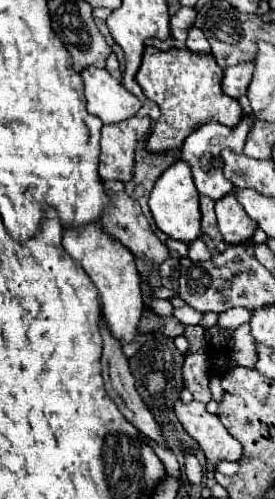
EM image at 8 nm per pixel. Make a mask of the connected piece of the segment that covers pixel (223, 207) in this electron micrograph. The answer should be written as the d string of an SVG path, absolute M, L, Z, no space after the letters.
M227 193L215 203L215 213L217 227L229 245L239 245L253 237L257 223L243 211L241 203L233 193Z

